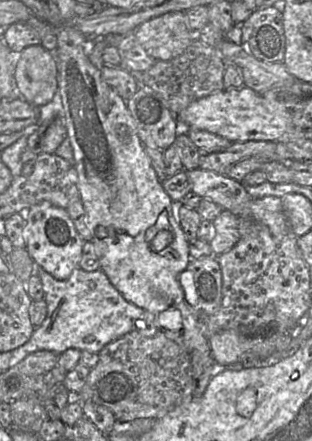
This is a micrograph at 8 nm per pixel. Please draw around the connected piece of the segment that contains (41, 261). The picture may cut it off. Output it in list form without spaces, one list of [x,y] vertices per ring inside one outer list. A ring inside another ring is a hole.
[[[48,201],[31,206],[26,211],[23,229],[25,248],[36,265],[57,280],[67,280],[73,270],[79,267],[85,240],[77,232],[67,209],[57,207]]]

